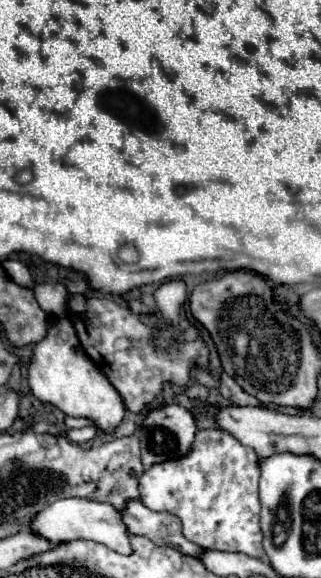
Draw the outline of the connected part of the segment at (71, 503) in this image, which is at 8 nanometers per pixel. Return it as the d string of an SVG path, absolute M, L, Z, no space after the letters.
M58 499L52 505L46 505L46 509L38 513L38 517L30 523L30 529L34 533L40 533L40 537L48 537L48 541L56 541L56 543L90 539L114 549L116 553L122 555L132 553L128 527L122 521L122 513L116 511L110 503L98 503L92 499Z

